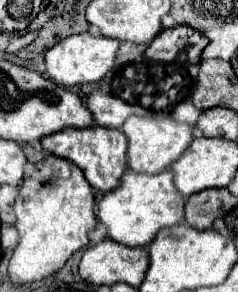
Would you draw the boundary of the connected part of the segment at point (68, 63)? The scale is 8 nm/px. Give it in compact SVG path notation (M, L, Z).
M79 33L79 35L69 35L63 41L59 41L55 47L51 47L45 53L45 67L47 75L63 85L63 87L73 87L73 85L83 85L83 83L93 83L99 81L115 63L115 53L119 49L117 39L109 37L93 37L89 33Z

